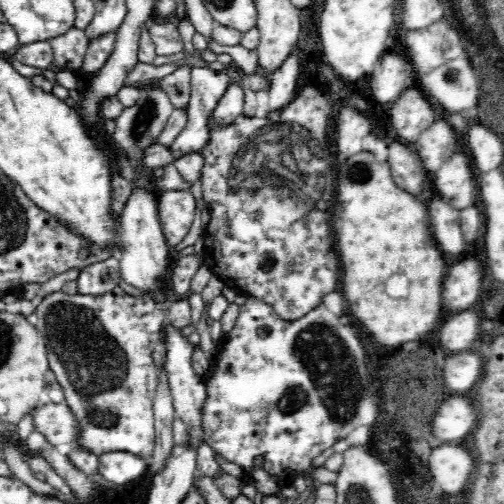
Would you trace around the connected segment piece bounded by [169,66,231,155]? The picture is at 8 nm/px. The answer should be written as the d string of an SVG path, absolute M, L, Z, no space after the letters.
M198 66L193 70L186 126L169 146L172 153L198 153L206 146L209 139L208 119L230 83L226 71L214 71L208 66Z

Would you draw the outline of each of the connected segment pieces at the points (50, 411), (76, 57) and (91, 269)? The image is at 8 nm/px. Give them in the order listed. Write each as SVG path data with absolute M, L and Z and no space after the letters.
M66 402L47 403L28 412L36 430L54 446L74 442L80 438L80 424Z
M72 26L66 34L50 38L49 41L54 51L53 68L78 73L88 50L88 35Z
M115 256L84 267L77 277L78 293L100 296L112 293L120 284L120 264Z

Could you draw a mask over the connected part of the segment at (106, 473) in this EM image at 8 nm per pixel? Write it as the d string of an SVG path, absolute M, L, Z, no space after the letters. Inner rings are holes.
M104 452L98 464L98 473L114 484L124 486L149 473L149 465L131 452Z

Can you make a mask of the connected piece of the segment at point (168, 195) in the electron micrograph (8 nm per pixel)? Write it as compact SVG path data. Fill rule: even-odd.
M190 190L164 191L158 196L161 228L169 248L180 244L194 222L197 202Z

